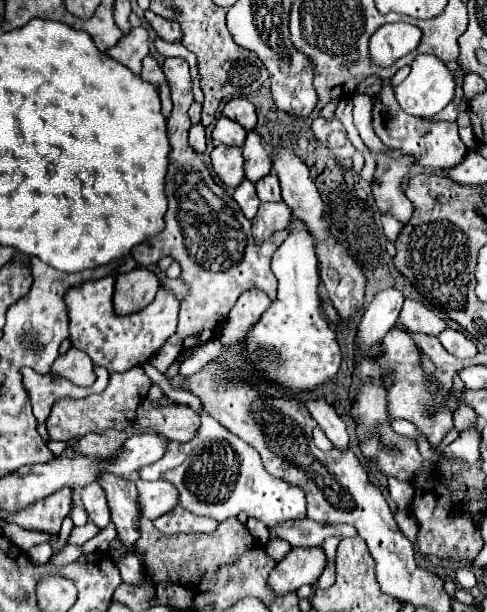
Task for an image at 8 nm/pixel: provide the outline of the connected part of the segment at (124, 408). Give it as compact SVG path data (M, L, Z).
M142 366L130 368L128 372L116 372L110 376L110 384L106 388L106 394L92 394L86 398L62 398L54 402L54 408L46 420L48 436L50 440L72 440L76 436L88 434L88 432L102 432L108 428L118 428L126 430L134 418L136 418L136 408L138 404L146 398L148 390L152 386L152 380L146 376Z

